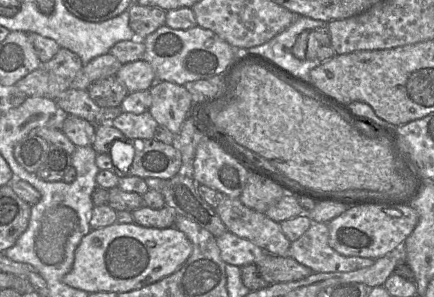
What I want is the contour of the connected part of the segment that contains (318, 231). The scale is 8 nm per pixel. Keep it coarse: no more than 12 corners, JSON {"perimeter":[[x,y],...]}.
{"perimeter":[[313,222],[289,255],[314,273],[351,272],[376,259],[343,256]]}

